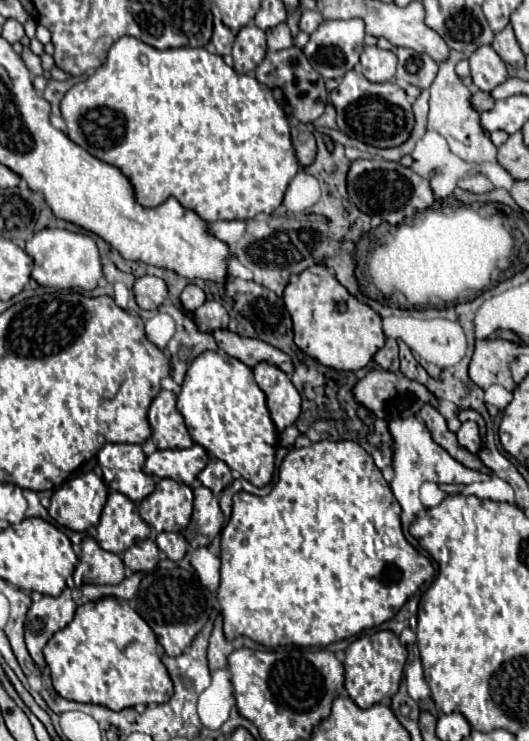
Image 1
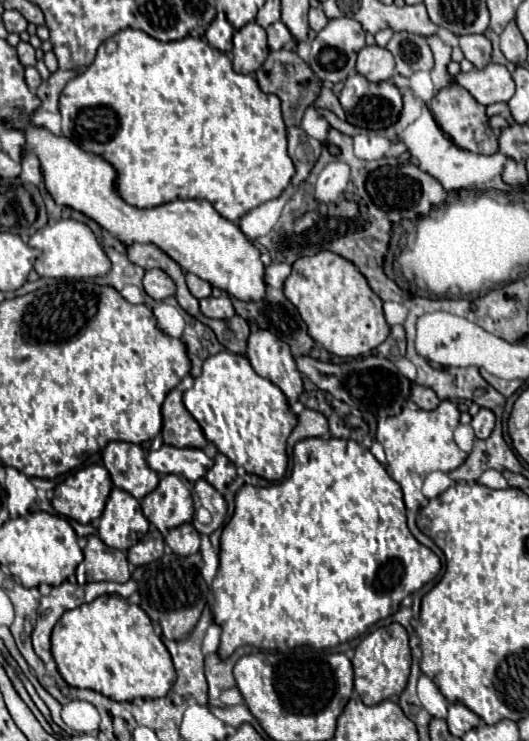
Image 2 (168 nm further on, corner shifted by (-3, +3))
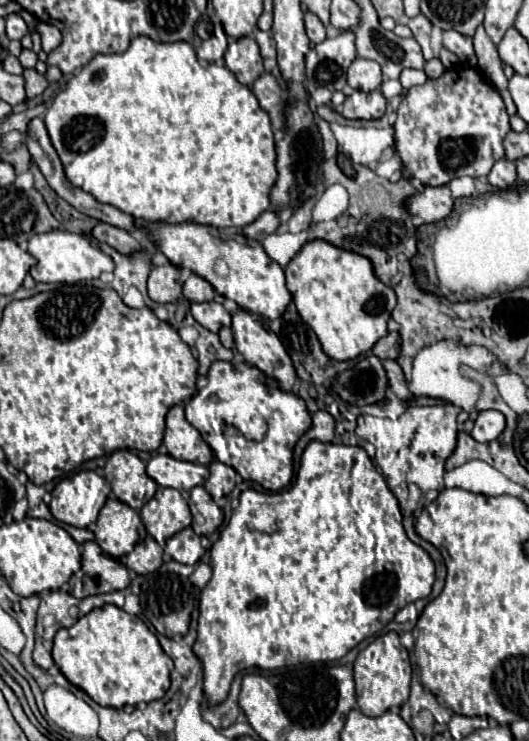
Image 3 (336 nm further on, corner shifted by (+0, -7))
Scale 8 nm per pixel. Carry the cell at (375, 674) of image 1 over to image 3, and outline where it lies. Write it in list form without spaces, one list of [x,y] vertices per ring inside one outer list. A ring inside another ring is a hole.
[[[397,632],[377,636],[355,660],[355,684],[357,684],[357,706],[365,716],[381,716],[393,706],[401,706],[409,698],[411,684],[411,662],[409,652],[401,646]]]

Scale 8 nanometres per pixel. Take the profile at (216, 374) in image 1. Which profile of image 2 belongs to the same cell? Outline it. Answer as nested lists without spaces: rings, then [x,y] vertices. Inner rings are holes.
[[[228,350],[208,356],[202,374],[194,378],[194,386],[184,392],[184,406],[200,424],[208,442],[236,466],[270,482],[284,478],[288,466],[286,438],[296,426],[296,418],[292,416],[282,390],[258,376],[246,356]]]

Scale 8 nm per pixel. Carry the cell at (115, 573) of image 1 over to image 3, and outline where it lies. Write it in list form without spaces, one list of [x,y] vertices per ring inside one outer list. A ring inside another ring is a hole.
[[[97,542],[83,544],[83,560],[78,574],[83,582],[80,591],[79,585],[74,587],[78,578],[74,576],[72,579],[72,594],[77,599],[123,590],[131,581],[129,570],[119,560],[107,556]]]

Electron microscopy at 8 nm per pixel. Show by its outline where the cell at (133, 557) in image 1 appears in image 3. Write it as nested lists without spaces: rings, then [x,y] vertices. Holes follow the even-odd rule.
[[[147,536],[141,540],[135,550],[125,558],[125,566],[137,574],[151,574],[163,564],[163,548]]]

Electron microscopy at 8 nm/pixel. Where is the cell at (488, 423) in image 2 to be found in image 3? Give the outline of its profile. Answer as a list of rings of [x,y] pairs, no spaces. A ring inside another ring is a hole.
[[[485,410],[479,412],[479,418],[475,420],[475,428],[471,436],[477,442],[491,442],[495,440],[505,428],[505,416],[499,410]]]

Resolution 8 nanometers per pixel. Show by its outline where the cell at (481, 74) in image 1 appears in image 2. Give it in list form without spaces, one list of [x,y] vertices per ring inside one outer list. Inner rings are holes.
[[[460,36],[460,48],[478,70],[486,68],[492,62],[492,44],[486,36]]]

